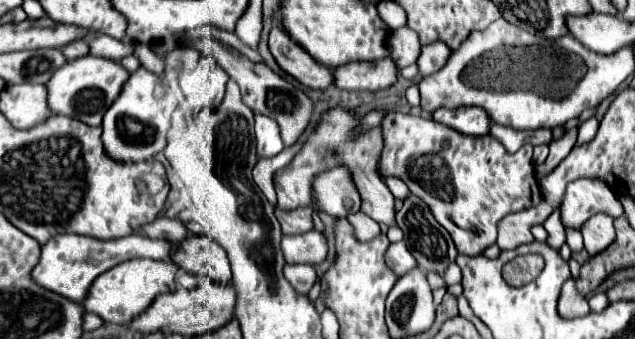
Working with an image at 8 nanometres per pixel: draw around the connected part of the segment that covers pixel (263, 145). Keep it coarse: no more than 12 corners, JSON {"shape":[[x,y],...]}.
{"shape":[[255,114],[257,156],[273,158],[283,150],[273,118]]}

